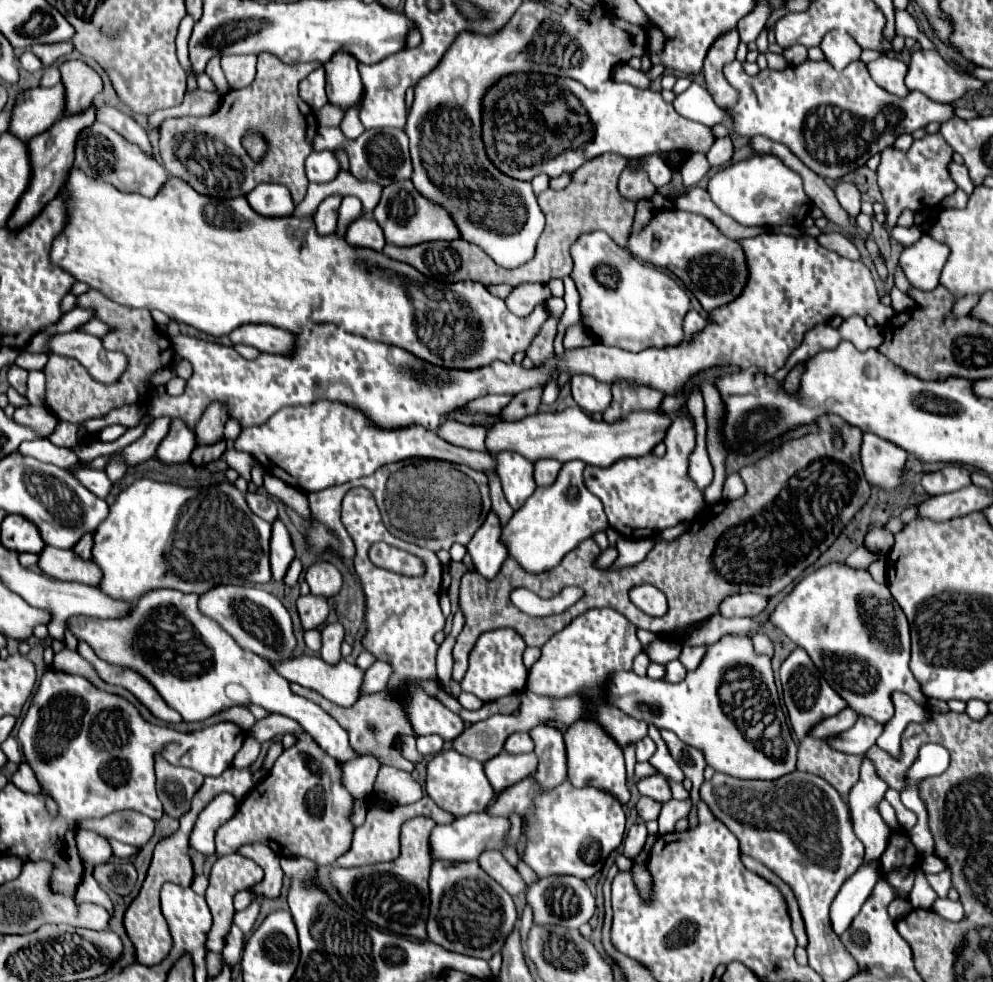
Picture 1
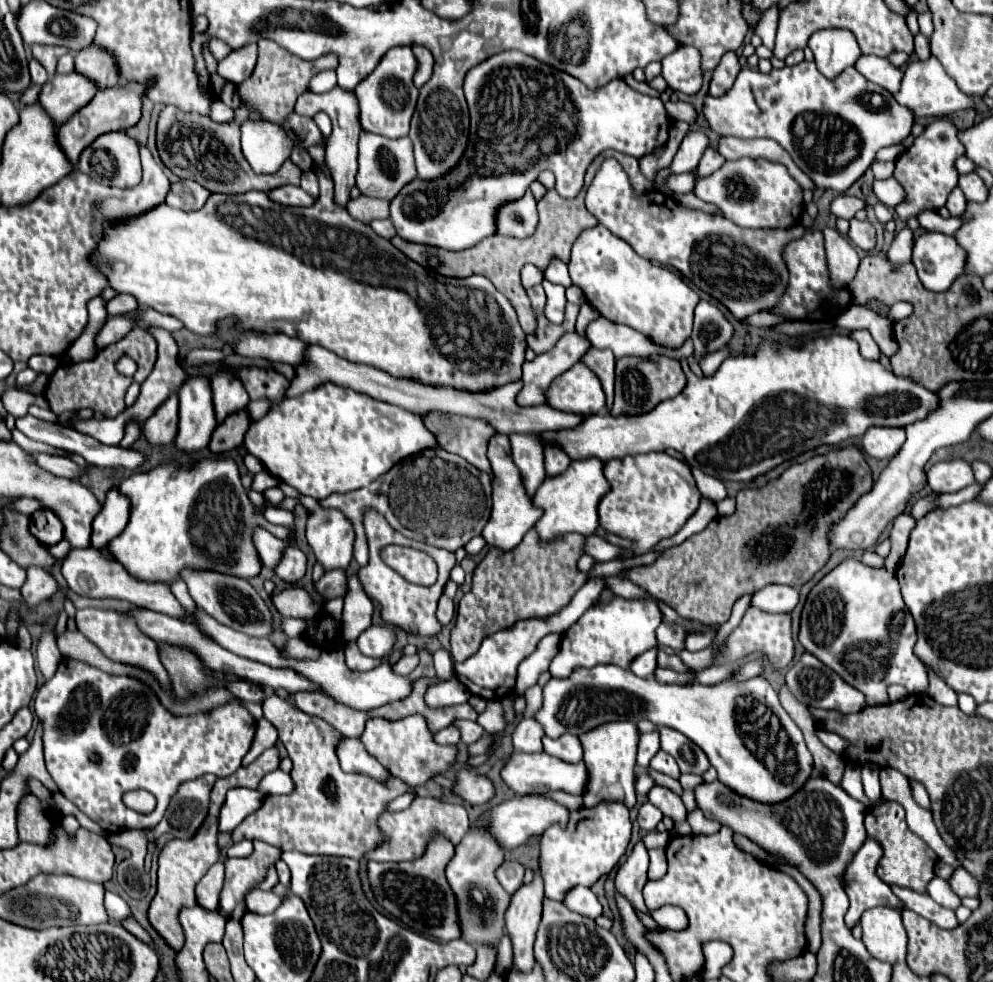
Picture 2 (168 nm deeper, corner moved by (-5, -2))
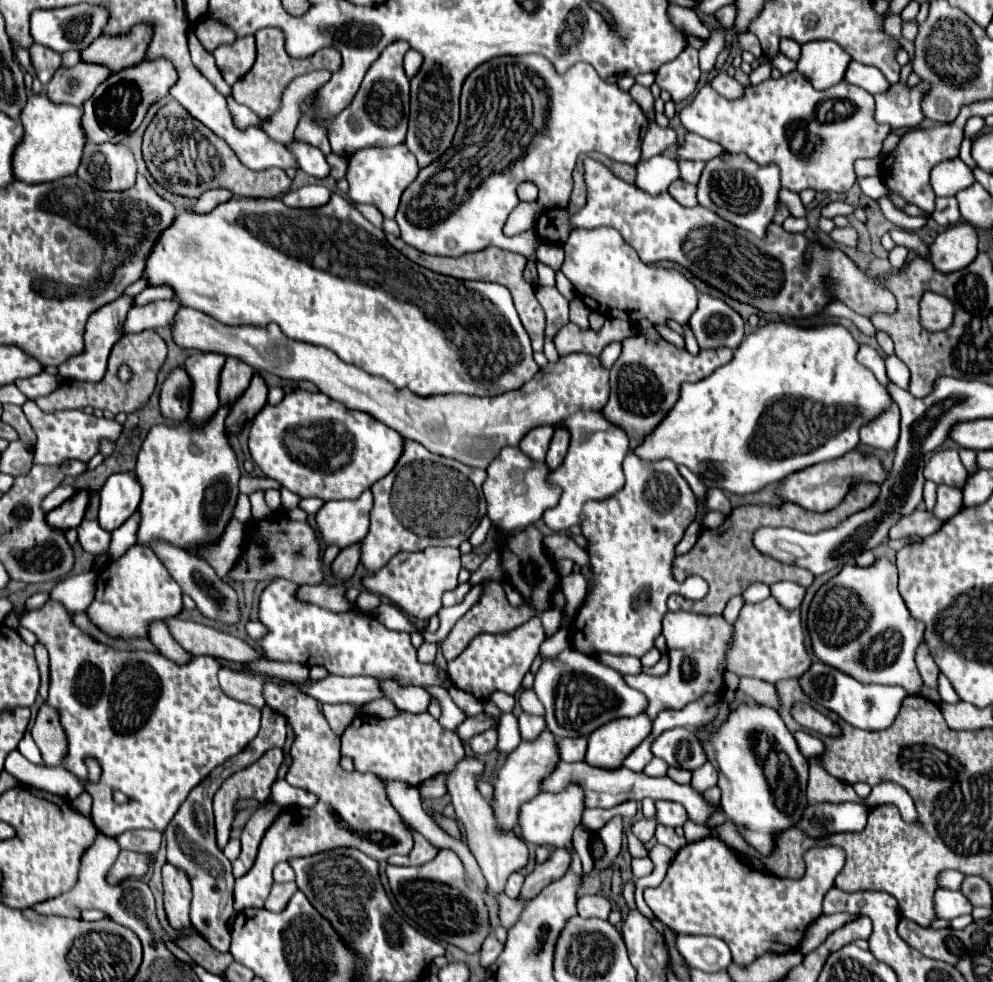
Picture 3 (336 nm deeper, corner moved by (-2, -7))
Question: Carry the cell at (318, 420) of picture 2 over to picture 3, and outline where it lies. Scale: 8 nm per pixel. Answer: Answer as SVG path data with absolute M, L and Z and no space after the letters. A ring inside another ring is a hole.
M297 387L291 393L285 393L281 403L265 405L257 413L249 431L249 451L253 461L269 479L279 481L299 497L319 497L323 501L357 499L365 489L393 469L401 457L403 439L399 433L367 413L345 409L341 403L325 397L323 393L311 393Z

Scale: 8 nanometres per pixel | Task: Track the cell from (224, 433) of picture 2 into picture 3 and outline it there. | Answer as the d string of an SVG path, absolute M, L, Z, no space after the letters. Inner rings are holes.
M255 373L245 393L231 405L231 413L225 421L227 433L229 435L239 433L243 423L253 419L265 407L265 403L267 403L267 383L259 373Z

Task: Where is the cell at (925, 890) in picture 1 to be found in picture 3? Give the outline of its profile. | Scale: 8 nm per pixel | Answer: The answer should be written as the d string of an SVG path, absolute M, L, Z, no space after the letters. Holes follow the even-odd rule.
M939 889L935 893L935 911L941 919L951 921L959 915L969 915L973 911L973 905L961 891Z

